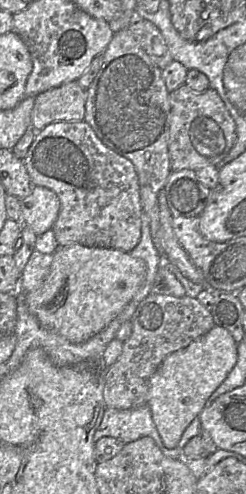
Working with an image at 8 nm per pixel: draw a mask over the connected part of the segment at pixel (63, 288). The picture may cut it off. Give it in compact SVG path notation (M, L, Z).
M80 244L59 246L42 285L24 295L28 309L46 328L72 343L83 343L103 330L144 284L147 264L128 252Z

